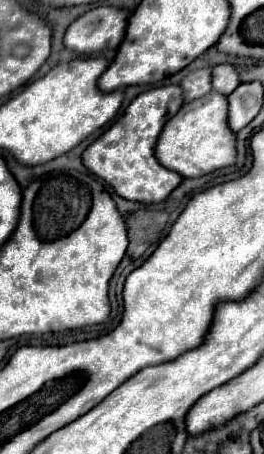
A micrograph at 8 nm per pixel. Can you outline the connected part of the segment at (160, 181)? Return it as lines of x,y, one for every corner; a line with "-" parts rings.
162,85
152,87
144,93
140,93
126,109
126,113
110,125
82,155
84,165
108,181
114,191
130,201
140,203
160,203
164,201
182,181
182,177
176,171
170,171
160,165
160,161
154,157
156,139
166,125
168,119
172,119
178,109
182,107
182,87
180,85

